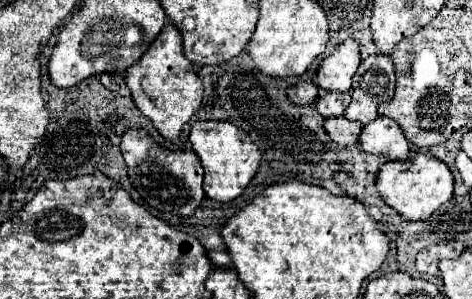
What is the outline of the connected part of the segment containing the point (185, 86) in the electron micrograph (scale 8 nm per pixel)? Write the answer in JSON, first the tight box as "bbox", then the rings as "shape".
{"bbox":[125,23,203,143],"shape":[[[167,23],[159,37],[151,43],[145,55],[127,69],[125,81],[131,89],[131,97],[137,109],[149,117],[159,131],[159,135],[171,143],[179,139],[183,125],[191,119],[191,115],[199,109],[203,99],[203,85],[201,79],[195,75],[193,65],[185,59],[181,51],[181,35],[173,23]]]}

